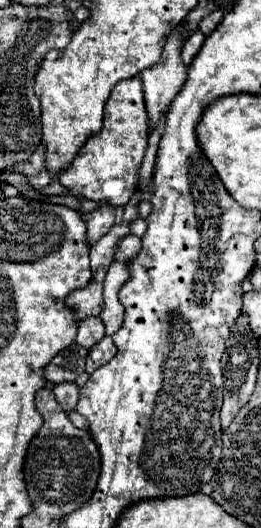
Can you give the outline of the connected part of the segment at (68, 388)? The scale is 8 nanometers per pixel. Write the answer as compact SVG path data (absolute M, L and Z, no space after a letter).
M57 384L53 392L55 392L57 402L61 404L61 408L65 412L73 412L75 410L77 400L79 400L79 386L77 384Z

